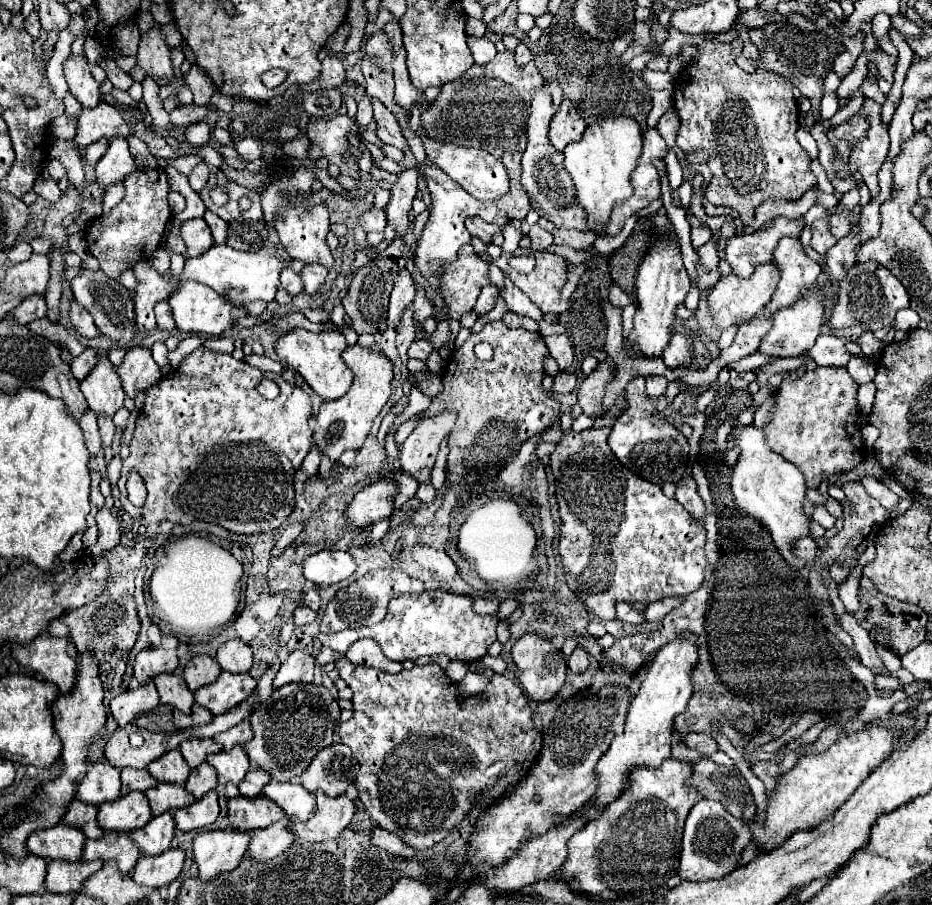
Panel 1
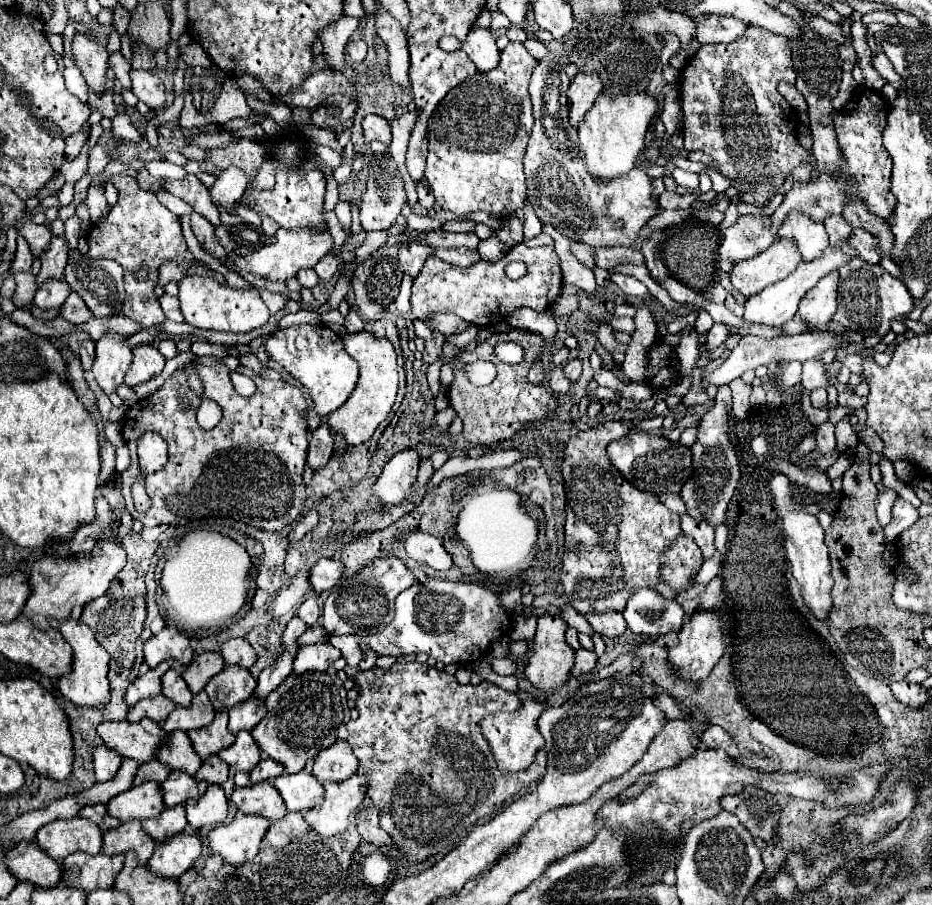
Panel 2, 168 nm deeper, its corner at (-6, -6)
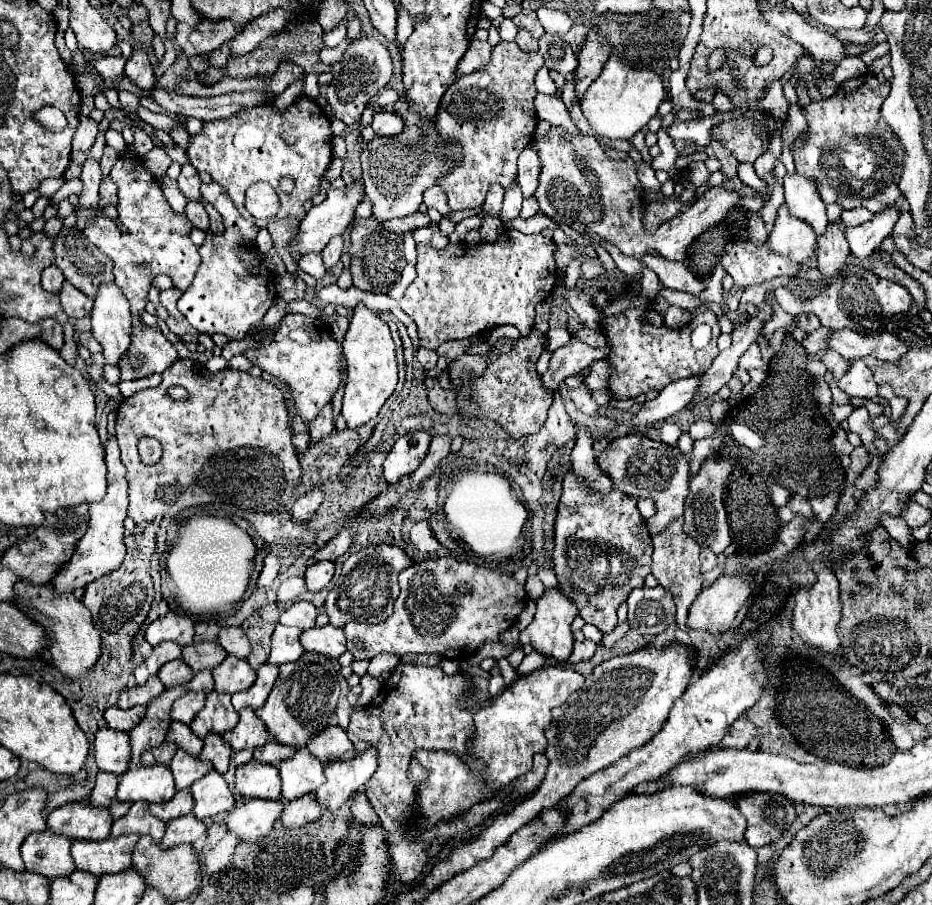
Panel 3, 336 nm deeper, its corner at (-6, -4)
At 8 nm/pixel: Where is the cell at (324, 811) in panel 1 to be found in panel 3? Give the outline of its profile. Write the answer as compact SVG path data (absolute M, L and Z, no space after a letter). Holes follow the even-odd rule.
M367 748L363 754L357 754L349 762L331 762L323 766L323 772L327 776L327 782L323 788L315 792L315 800L319 800L321 806L335 812L339 810L351 794L355 794L361 786L367 784L371 774L375 774L377 768L377 752L375 748Z

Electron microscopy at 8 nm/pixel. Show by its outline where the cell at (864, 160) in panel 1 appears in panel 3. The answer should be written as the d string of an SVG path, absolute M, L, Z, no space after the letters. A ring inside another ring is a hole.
M863 74L851 80L845 80L839 90L823 100L823 102L811 102L803 108L803 116L809 122L809 138L803 140L803 144L793 152L797 174L809 176L815 180L819 188L819 196L825 204L839 204L843 210L855 210L855 208L867 208L873 214L883 212L883 208L889 208L899 202L899 176L903 166L903 150L899 146L899 140L889 130L885 120L881 118L881 104L889 94L889 82L879 82L873 74Z

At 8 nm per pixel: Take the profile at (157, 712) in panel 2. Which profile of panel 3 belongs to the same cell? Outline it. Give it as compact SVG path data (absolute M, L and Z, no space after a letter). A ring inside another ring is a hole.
M151 676L151 680L147 680L145 686L133 686L133 688L127 688L125 692L121 692L117 706L133 708L133 706L151 704L151 700L155 700L159 694L163 694L163 690L165 690L165 686L161 684L161 680L157 676Z

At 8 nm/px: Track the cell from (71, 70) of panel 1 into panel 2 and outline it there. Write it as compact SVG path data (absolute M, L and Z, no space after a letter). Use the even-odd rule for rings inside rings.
M75 32L73 36L73 54L75 54L75 64L85 76L85 82L93 92L105 90L105 72L107 72L107 60L109 52L105 46L101 46L95 38Z

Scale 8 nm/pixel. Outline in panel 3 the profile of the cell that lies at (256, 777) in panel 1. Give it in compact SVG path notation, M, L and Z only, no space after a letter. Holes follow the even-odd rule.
M267 742L263 748L257 748L253 752L253 760L255 762L263 762L263 764L277 764L281 760L287 760L295 754L297 750L295 748L289 748L289 746L283 746L279 742Z

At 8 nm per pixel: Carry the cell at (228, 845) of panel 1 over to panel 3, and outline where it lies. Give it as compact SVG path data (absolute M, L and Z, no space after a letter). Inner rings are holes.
M245 800L243 806L233 808L225 814L225 826L229 832L237 834L241 842L255 842L271 832L273 822L281 816L281 800Z

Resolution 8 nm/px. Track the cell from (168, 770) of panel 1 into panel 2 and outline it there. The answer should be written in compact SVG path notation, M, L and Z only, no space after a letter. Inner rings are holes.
M175 730L169 734L169 738L157 750L157 760L169 764L173 770L185 770L191 776L195 776L195 772L203 762L199 754L193 750L187 732L183 730Z

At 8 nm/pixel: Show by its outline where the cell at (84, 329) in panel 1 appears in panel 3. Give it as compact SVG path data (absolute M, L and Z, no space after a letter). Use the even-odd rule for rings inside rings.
M63 282L63 290L59 292L59 300L63 306L63 312L69 318L83 318L91 314L93 300L89 300L83 292L73 288L69 282Z

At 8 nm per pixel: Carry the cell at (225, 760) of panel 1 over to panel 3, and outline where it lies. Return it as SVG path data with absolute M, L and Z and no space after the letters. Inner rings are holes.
M245 708L243 712L239 712L239 716L239 724L231 732L225 732L223 740L227 740L233 750L255 750L267 744L269 732L255 716L255 712L251 708Z

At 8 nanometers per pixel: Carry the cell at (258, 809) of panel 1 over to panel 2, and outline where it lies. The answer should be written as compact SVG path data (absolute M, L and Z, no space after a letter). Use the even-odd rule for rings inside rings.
M259 782L245 788L235 788L231 800L243 814L263 814L271 822L287 814L283 798L271 782Z

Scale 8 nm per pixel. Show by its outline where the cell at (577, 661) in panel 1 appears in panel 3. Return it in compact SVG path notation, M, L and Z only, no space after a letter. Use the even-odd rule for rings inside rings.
M585 640L585 642L575 642L573 646L573 654L569 656L569 662L571 664L577 664L577 662L583 662L583 660L589 660L593 654L595 654L595 644L591 640Z

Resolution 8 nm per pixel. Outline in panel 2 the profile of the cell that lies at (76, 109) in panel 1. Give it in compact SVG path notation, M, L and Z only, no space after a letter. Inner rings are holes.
M76 66L66 68L63 72L67 89L83 103L89 98L89 88Z

